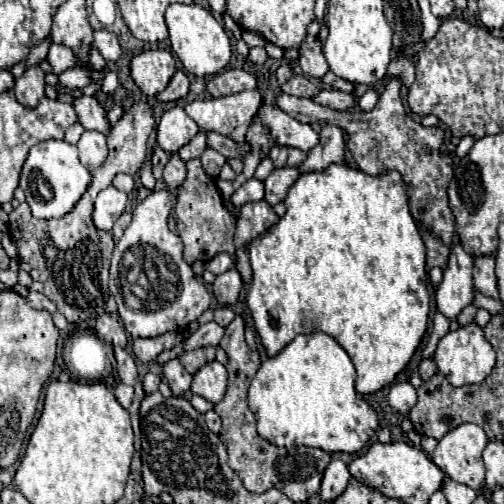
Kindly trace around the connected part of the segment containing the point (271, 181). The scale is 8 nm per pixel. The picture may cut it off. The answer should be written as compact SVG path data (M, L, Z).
M276 168L266 180L264 180L264 186L266 186L266 196L264 200L274 206L278 202L282 202L290 190L290 186L296 182L298 178L298 170L296 168Z

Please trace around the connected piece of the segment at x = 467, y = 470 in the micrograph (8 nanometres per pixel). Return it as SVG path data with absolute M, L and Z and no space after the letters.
M462 424L450 430L430 454L432 462L448 474L448 478L474 490L484 488L482 450L488 436L476 424Z

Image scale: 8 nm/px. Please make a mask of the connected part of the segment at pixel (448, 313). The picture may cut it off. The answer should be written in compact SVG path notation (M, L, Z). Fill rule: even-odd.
M460 244L452 246L448 270L444 272L444 280L436 290L436 308L448 320L458 318L458 314L468 304L472 304L474 296L472 268L474 268L474 256L468 254Z

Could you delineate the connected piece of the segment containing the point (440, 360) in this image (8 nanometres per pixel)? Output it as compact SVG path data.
M468 324L454 332L448 332L444 338L440 338L436 352L434 352L434 362L438 366L438 372L442 372L452 386L480 384L492 372L492 368L496 364L496 352L490 346L490 342L484 338L482 328L476 324Z

